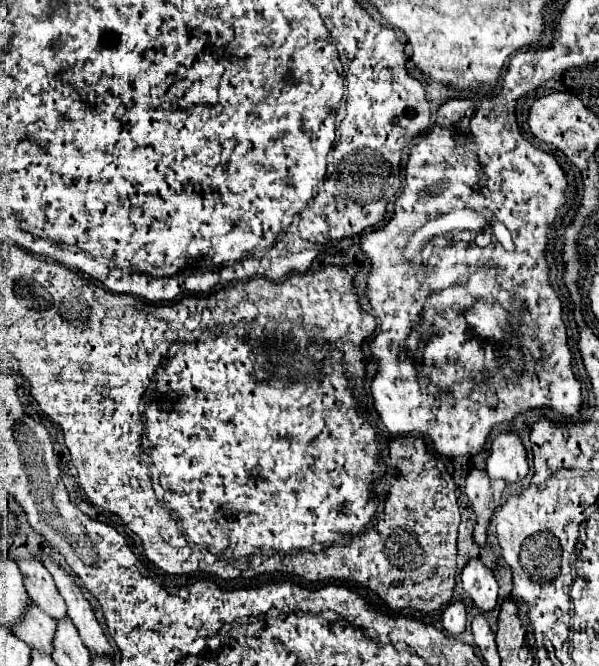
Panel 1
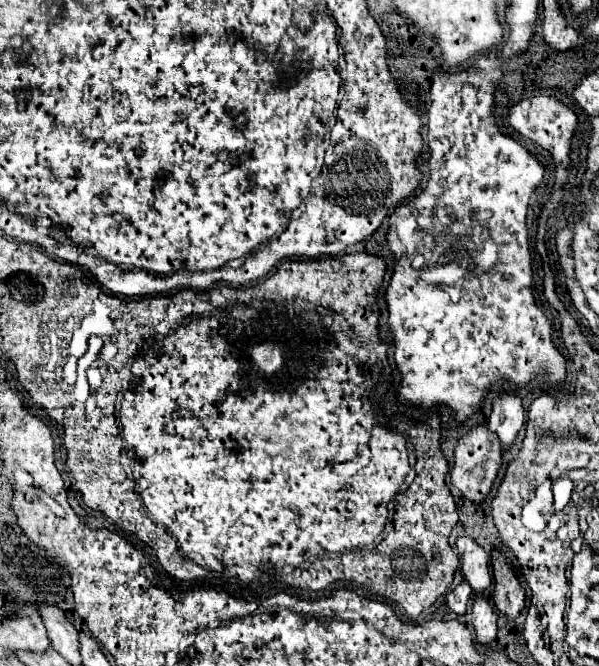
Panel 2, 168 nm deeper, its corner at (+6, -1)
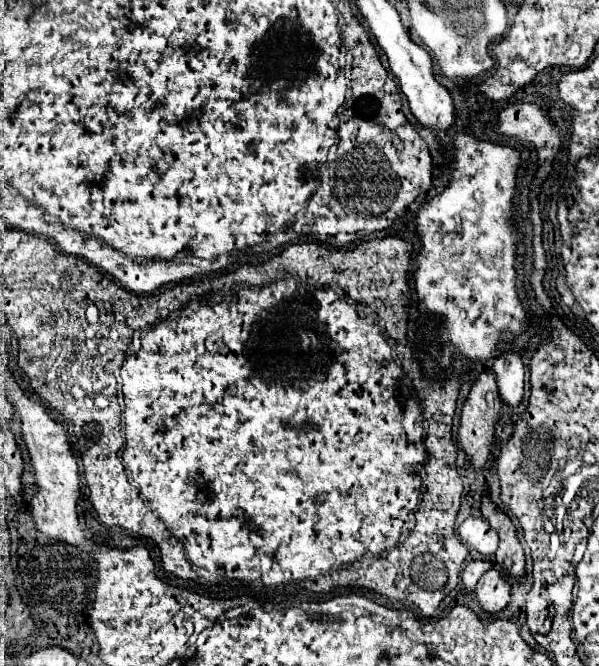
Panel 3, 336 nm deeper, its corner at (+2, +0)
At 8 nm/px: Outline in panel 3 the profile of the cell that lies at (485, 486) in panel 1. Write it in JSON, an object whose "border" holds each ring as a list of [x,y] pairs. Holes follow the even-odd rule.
{"border":[[[485,369],[473,383],[463,409],[461,409],[461,425],[459,425],[459,445],[467,451],[467,455],[471,457],[471,465],[475,467],[475,471],[481,471],[487,463],[489,457],[489,447],[495,435],[495,423],[499,419],[499,411],[501,411],[501,399],[497,393],[497,377],[491,369]]]}

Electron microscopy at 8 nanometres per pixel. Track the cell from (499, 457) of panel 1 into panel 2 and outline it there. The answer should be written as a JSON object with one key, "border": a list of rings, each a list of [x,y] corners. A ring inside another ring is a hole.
{"border":[[[501,394],[493,398],[493,410],[489,416],[489,432],[493,432],[503,450],[509,450],[523,426],[525,412],[521,406],[521,400],[513,394]]]}

